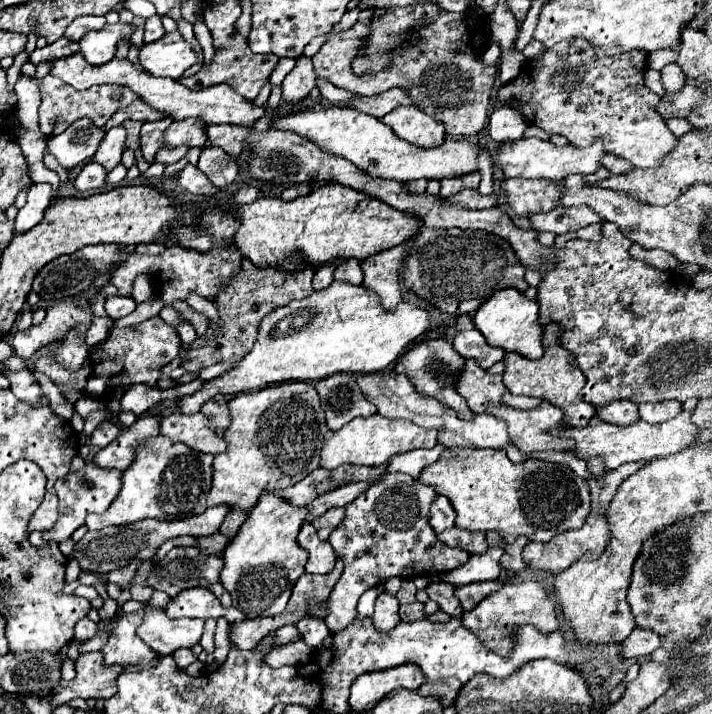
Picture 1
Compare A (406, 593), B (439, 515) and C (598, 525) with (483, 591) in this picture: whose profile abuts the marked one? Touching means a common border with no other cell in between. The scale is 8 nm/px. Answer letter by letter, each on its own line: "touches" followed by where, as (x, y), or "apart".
A: apart
B: apart
C: apart

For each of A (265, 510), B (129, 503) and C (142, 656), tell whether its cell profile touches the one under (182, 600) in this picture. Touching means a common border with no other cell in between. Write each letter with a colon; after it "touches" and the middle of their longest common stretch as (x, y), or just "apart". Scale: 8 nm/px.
A: touches (240, 611)
B: apart
C: apart

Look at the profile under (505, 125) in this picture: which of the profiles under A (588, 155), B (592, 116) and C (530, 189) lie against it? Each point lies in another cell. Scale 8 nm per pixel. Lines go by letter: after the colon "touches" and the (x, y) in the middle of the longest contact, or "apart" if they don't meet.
A: touches (511, 140)
B: touches (513, 109)
C: apart

